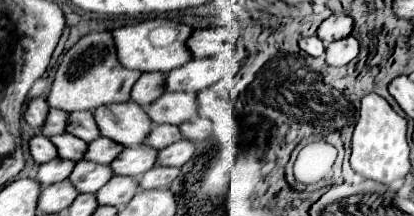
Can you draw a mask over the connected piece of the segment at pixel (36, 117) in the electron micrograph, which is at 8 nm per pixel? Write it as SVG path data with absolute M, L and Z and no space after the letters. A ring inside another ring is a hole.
M35 97L29 101L29 107L25 111L25 121L35 129L39 131L41 125L45 123L47 119L47 111L49 111L49 105L47 105L47 99L45 97Z

